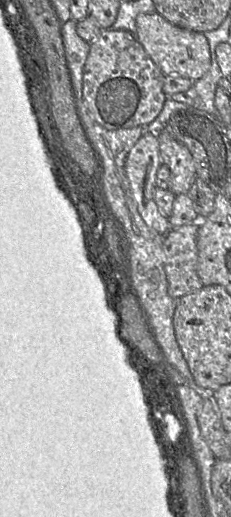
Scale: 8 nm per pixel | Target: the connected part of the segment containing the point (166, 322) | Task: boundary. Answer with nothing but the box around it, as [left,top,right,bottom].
[63,19,213,397]

